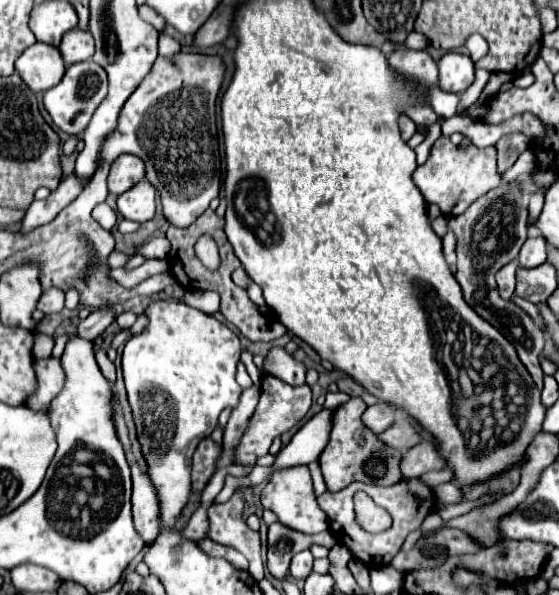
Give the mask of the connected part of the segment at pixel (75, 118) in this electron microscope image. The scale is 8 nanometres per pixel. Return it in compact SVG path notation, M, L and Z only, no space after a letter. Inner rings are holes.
M92 59L90 61L82 61L82 63L74 63L66 69L66 75L62 77L62 81L48 89L44 93L44 105L50 113L50 117L54 119L54 123L68 135L78 135L86 129L86 125L90 123L94 111L98 109L98 105L104 101L108 93L108 79L106 73L100 65L96 65Z

